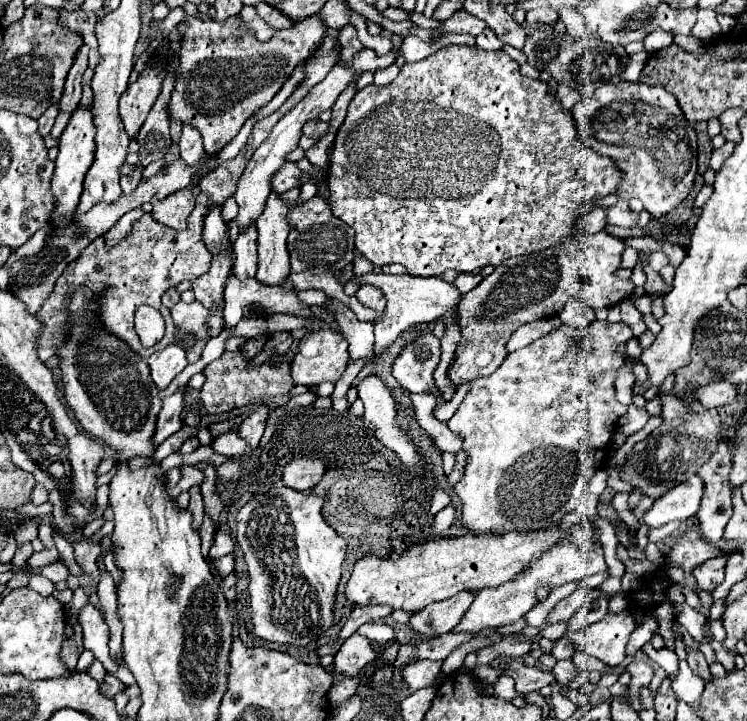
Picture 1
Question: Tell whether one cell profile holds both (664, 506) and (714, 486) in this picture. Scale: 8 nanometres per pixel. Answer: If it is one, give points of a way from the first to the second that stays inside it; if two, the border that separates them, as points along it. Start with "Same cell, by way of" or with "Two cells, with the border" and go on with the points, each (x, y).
Two cells, with the border (694, 518), (701, 508), (701, 499), (705, 492), (705, 482), (702, 482), (698, 475)

